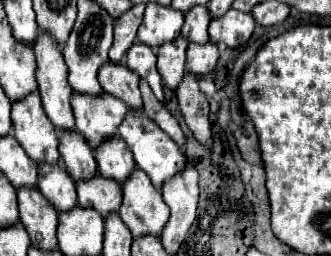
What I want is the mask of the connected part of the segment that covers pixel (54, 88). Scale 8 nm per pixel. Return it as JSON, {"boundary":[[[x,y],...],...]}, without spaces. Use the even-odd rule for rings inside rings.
{"boundary":[[[38,35],[38,43],[32,47],[36,55],[36,81],[46,115],[60,131],[74,131],[72,113],[72,87],[68,85],[66,65],[60,45]]]}

